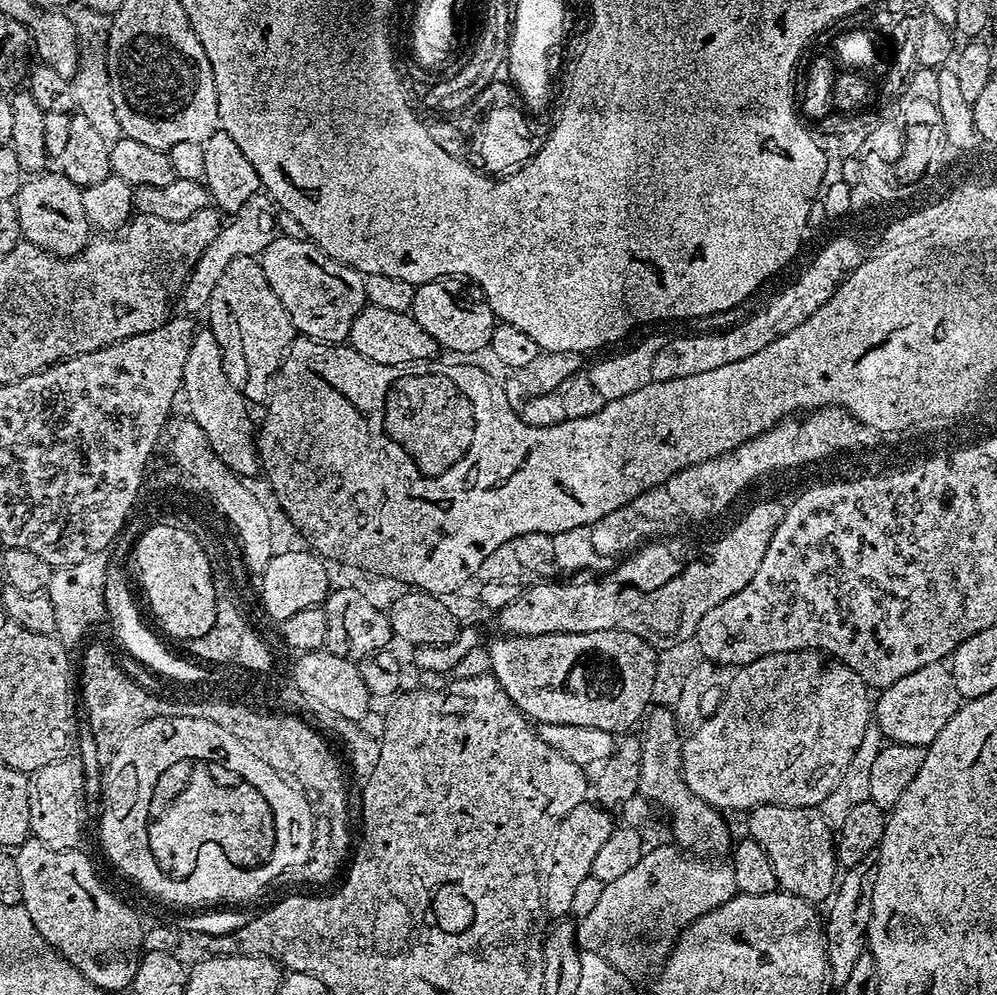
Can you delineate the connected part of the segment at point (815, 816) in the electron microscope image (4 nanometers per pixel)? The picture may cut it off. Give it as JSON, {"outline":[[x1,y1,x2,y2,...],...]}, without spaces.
{"outline":[[767,804,751,809,746,816,747,835,757,840,770,854,780,888,813,902,827,901,838,887,838,836,828,825,829,817,824,817,820,811,819,807,791,808]]}

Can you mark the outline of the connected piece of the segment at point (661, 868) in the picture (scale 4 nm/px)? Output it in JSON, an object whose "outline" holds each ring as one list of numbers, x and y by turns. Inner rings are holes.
{"outline":[[667,843,649,847,638,866,606,884,598,906,582,920,586,948,627,974,655,973,686,928,710,910,730,902,738,892,735,868,697,858,675,843]]}

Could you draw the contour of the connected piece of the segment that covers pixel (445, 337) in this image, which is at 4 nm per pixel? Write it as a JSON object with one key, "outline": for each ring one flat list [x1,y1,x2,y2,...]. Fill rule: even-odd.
{"outline":[[464,278,431,280,416,289,416,302,411,315,443,349,452,352,480,352,489,347,498,317,492,303,478,285]]}

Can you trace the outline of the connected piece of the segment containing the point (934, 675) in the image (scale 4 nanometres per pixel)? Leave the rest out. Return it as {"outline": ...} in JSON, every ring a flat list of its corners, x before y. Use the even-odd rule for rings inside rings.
{"outline":[[947,663,922,666,906,678,898,678,890,687,883,689,874,700,874,724,888,735,889,741,924,748,932,744,938,734,954,718,962,703,958,686,954,684,951,667]]}

